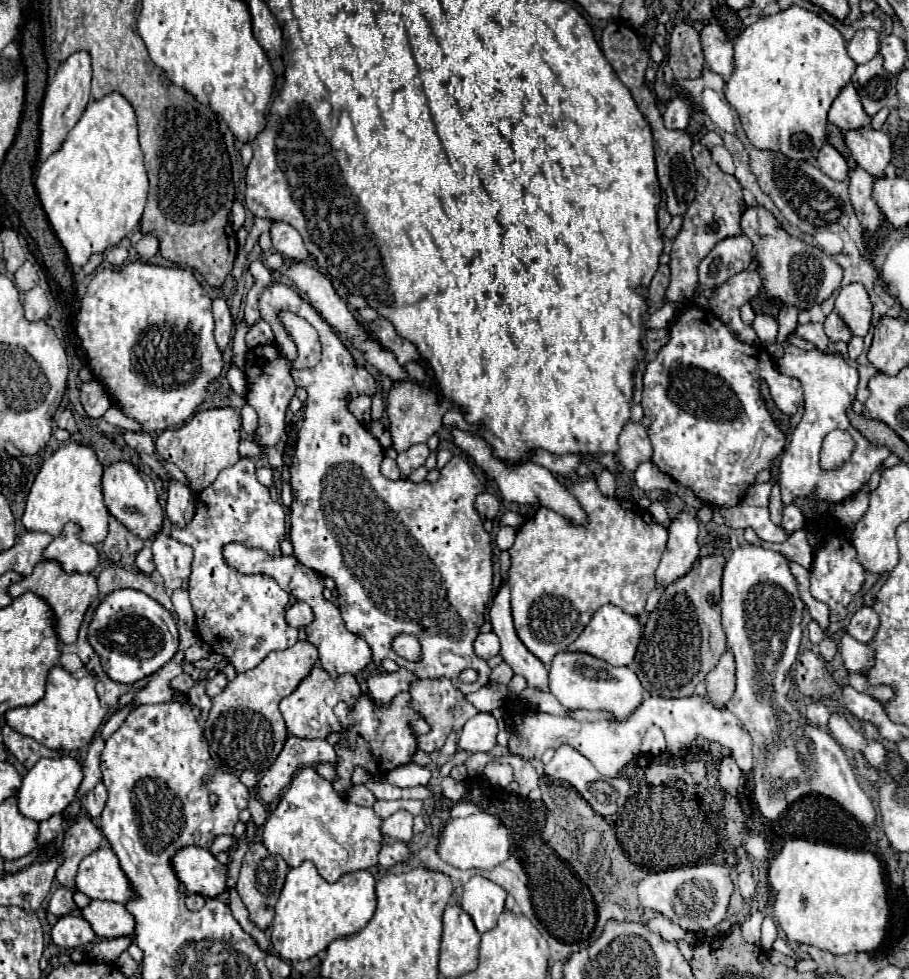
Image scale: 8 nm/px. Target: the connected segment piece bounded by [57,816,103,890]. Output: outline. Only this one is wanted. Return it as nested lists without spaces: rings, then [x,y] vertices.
[[[75,818],[69,826],[69,830],[65,832],[65,838],[63,838],[63,864],[61,868],[57,870],[57,882],[75,890],[75,872],[77,872],[77,866],[79,862],[95,852],[103,842],[103,834],[101,830],[97,828],[97,824],[89,818]]]

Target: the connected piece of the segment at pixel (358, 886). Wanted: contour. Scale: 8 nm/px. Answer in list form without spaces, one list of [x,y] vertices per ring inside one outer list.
[[[303,862],[289,870],[275,906],[275,920],[271,926],[273,952],[287,962],[309,960],[325,950],[329,942],[359,934],[373,918],[375,906],[375,880],[367,870],[351,872],[335,884],[329,884],[317,874],[311,862]]]

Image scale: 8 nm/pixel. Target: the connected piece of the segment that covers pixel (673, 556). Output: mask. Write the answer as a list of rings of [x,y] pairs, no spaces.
[[[681,510],[669,524],[669,542],[655,572],[659,584],[669,586],[693,566],[693,562],[699,558],[697,538],[699,520],[695,518],[695,514]]]

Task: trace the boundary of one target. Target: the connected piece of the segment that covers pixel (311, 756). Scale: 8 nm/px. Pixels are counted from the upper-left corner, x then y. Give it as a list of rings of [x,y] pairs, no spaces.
[[[289,736],[275,764],[265,772],[259,782],[259,796],[265,804],[279,800],[279,794],[287,788],[293,774],[309,764],[329,762],[337,764],[337,750],[325,740],[303,740]]]

